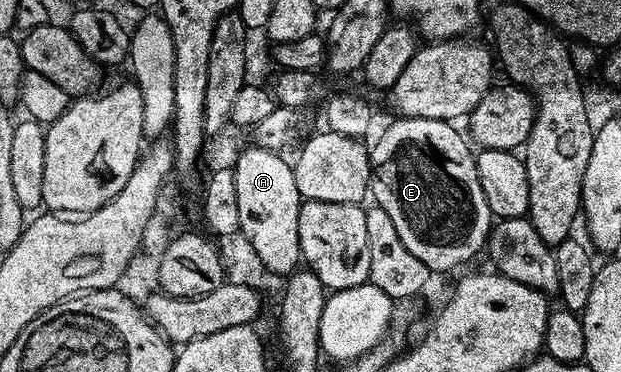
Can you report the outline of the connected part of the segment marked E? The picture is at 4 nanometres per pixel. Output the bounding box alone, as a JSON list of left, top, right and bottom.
[369,116,493,274]

